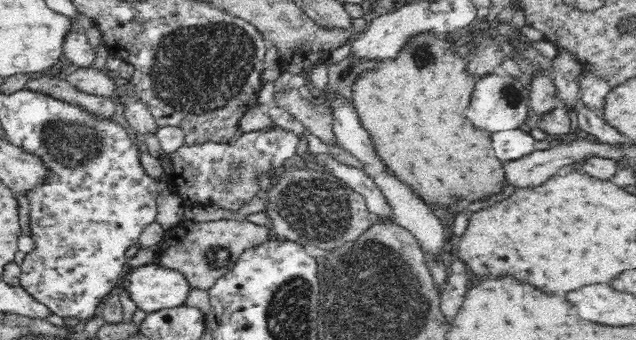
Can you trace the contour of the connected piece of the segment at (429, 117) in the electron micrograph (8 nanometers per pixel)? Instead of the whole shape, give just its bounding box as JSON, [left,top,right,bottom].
[352,34,506,208]

